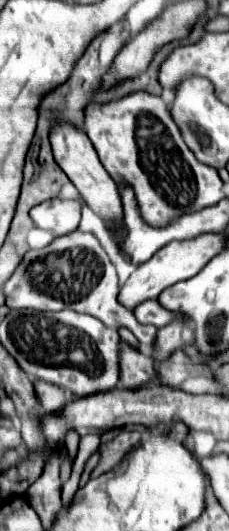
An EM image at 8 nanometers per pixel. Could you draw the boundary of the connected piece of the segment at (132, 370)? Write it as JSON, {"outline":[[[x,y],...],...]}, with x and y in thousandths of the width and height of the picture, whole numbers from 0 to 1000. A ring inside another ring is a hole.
{"outline":[[[524,642],[524,718],[541,729],[585,733],[681,714],[672,676],[594,653]]]}

